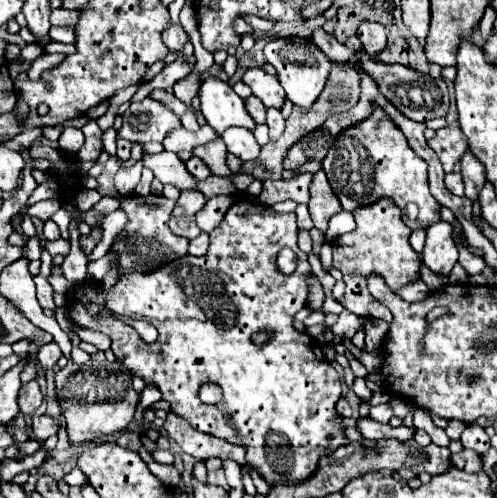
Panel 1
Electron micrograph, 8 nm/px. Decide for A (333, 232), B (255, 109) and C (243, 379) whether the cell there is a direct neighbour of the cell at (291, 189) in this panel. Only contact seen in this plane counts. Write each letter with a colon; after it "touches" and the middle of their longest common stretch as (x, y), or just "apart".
A: apart
B: apart
C: touches (262, 202)

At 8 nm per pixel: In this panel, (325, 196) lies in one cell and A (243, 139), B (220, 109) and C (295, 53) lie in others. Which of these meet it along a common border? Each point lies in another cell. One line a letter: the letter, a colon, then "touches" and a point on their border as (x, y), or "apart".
A: apart
B: apart
C: apart

